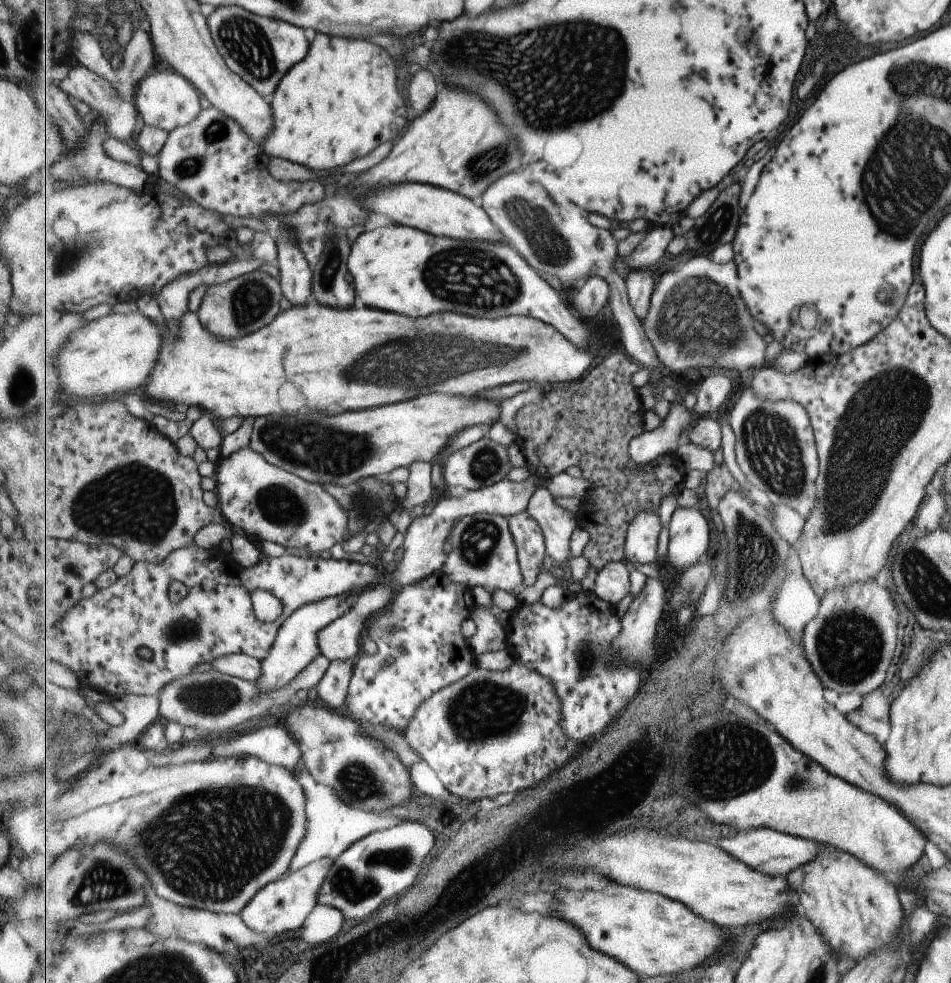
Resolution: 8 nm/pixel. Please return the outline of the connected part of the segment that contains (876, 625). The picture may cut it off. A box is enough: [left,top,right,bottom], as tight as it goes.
[802,580,897,696]

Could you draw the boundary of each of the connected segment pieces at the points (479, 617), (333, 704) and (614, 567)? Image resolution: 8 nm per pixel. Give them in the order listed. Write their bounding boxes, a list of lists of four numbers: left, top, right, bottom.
[[468,607,509,656],[316,659,356,715],[594,562,631,604]]

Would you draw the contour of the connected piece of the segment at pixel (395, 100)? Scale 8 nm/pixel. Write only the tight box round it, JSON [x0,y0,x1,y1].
[261,32,410,170]

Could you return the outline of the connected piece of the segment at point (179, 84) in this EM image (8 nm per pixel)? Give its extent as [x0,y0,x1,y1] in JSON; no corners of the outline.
[135,72,201,132]

